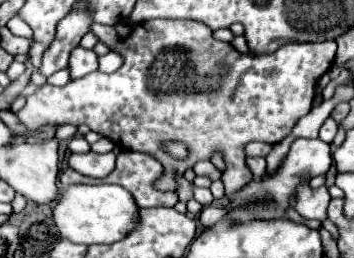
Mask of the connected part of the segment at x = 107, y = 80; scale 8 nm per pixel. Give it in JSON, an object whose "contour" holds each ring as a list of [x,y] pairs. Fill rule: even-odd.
{"contour":[[[181,19],[143,21],[131,31],[127,39],[119,39],[111,25],[95,23],[91,31],[113,51],[121,53],[125,63],[111,75],[89,73],[81,79],[69,81],[59,91],[39,89],[37,93],[27,97],[27,105],[17,113],[17,117],[27,129],[37,129],[45,123],[89,125],[91,131],[101,133],[119,147],[123,145],[129,151],[149,153],[165,167],[165,175],[157,181],[157,187],[161,187],[161,191],[175,191],[175,173],[185,173],[185,169],[193,167],[197,161],[209,159],[215,151],[221,151],[225,155],[227,171],[223,173],[223,183],[227,195],[249,183],[253,179],[253,173],[245,163],[245,145],[249,141],[279,143],[291,133],[293,125],[311,111],[315,85],[319,77],[333,65],[337,49],[335,41],[287,43],[271,55],[241,55],[229,43],[213,39],[213,33],[205,23]],[[169,141],[185,143],[189,151],[187,159],[179,161],[173,159],[167,151],[163,151],[163,143]]]}

